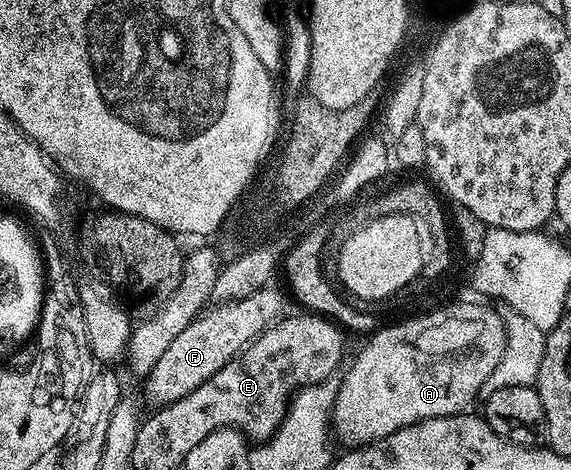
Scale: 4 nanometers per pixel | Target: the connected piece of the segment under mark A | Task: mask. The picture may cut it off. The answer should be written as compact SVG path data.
M447 303L434 310L411 315L404 323L392 327L380 326L371 339L359 351L359 356L346 364L343 379L338 380L339 392L329 416L333 435L344 443L344 448L354 449L376 443L397 429L421 422L422 419L436 419L446 415L457 415L468 410L471 402L479 399L481 385L489 373L497 369L501 353L505 353L505 325L502 314L479 303Z

